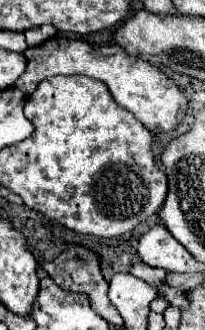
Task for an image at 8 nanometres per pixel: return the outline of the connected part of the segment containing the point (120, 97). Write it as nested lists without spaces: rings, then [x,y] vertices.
[[[54,37],[38,47],[30,47],[24,55],[28,59],[28,67],[26,67],[26,73],[16,81],[16,87],[26,95],[32,95],[36,91],[38,83],[44,81],[46,77],[86,75],[86,77],[106,83],[114,101],[120,107],[134,113],[134,117],[152,133],[174,131],[174,127],[180,125],[186,115],[188,101],[186,101],[184,93],[176,87],[176,83],[172,79],[168,79],[158,67],[154,67],[138,57],[128,57],[118,45],[92,47],[84,39]]]

